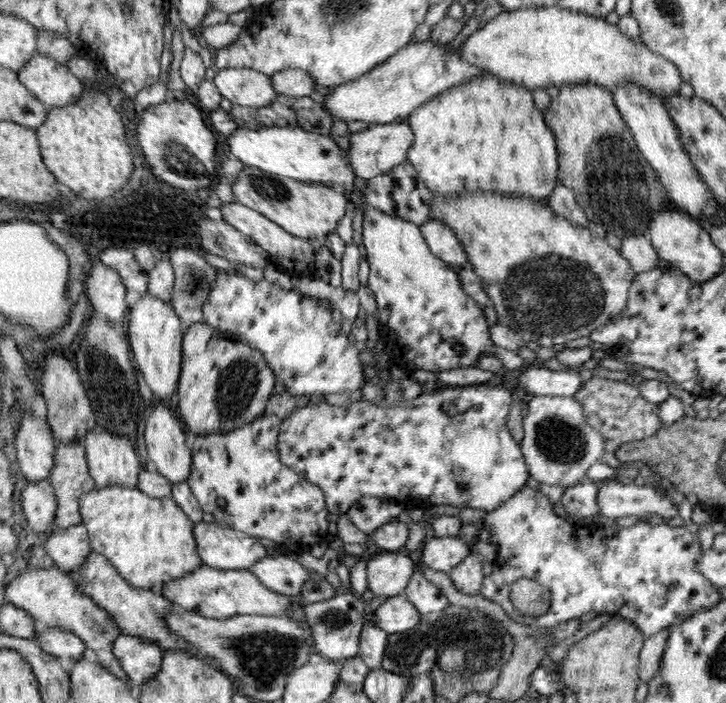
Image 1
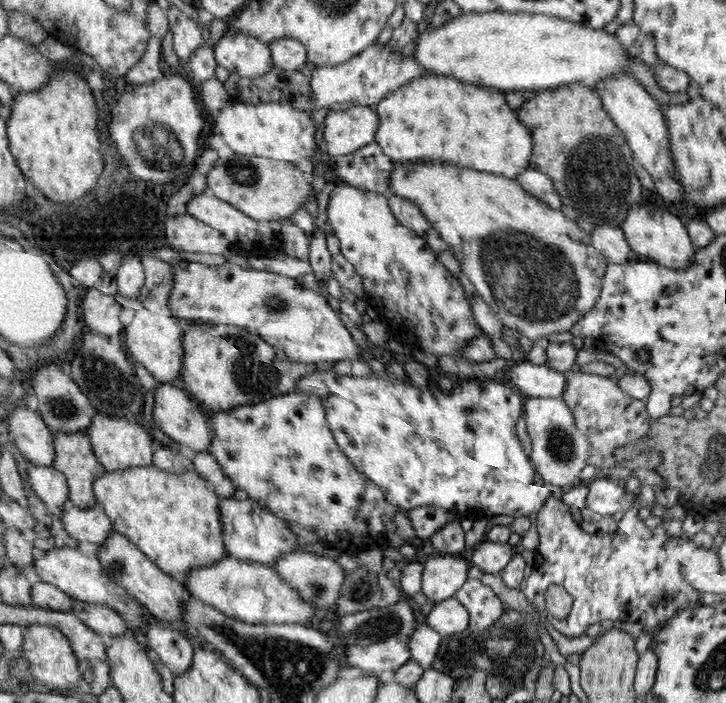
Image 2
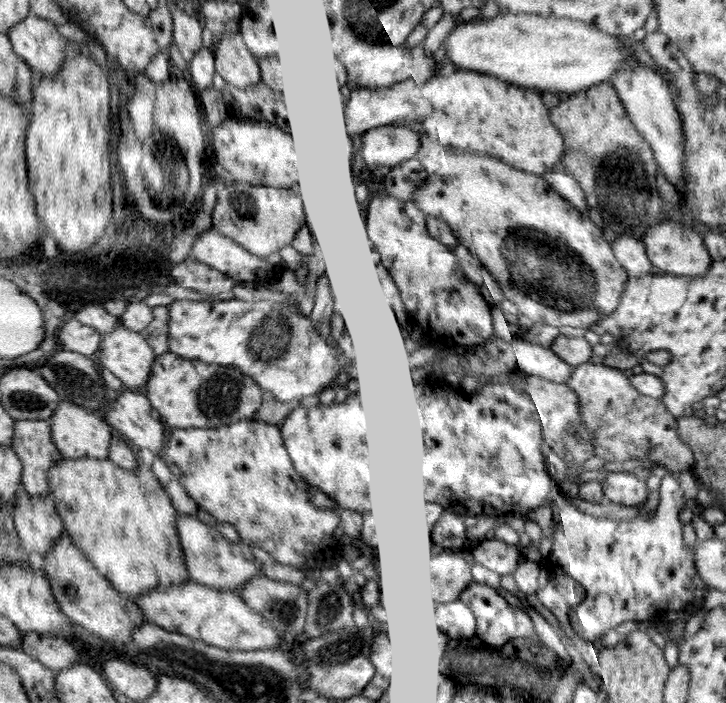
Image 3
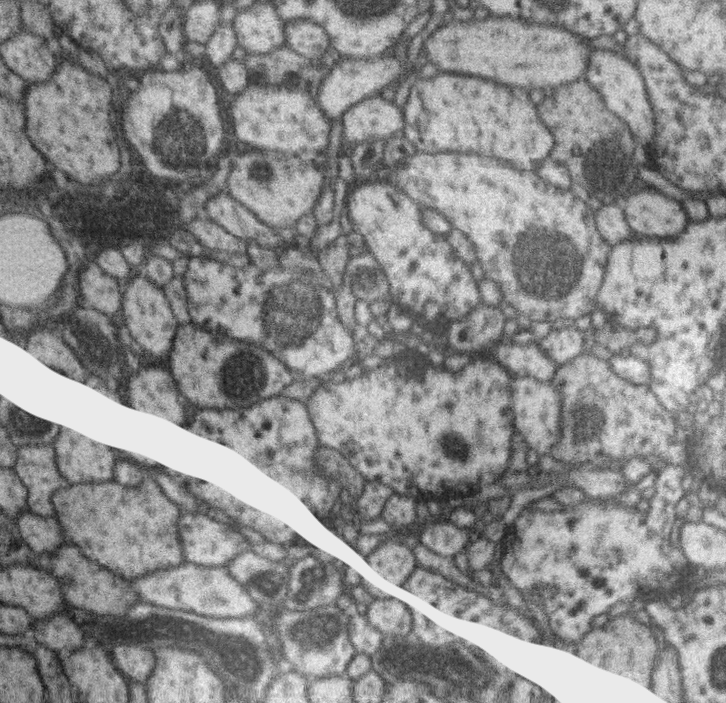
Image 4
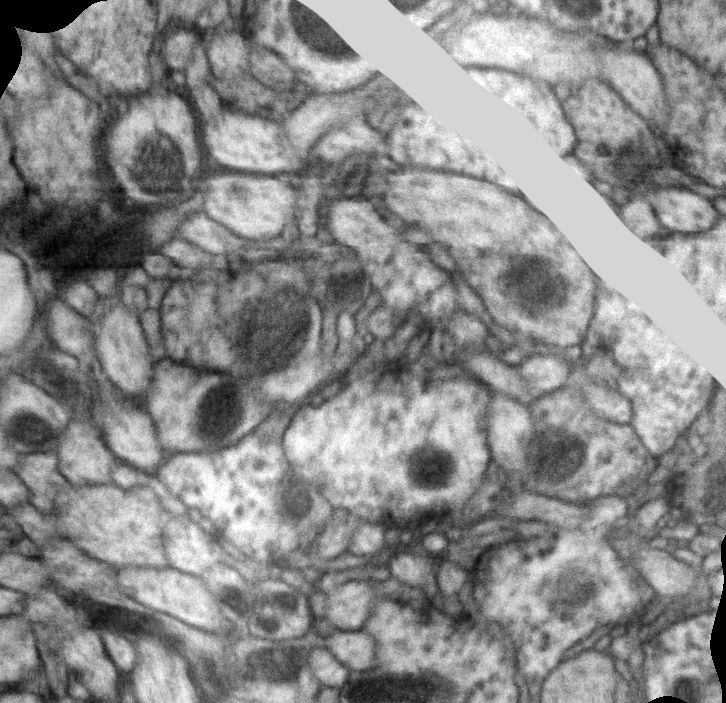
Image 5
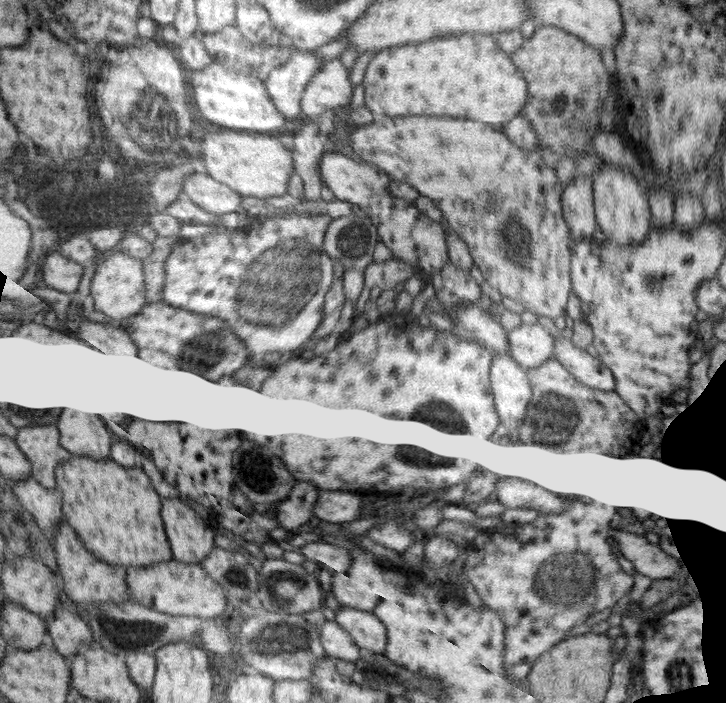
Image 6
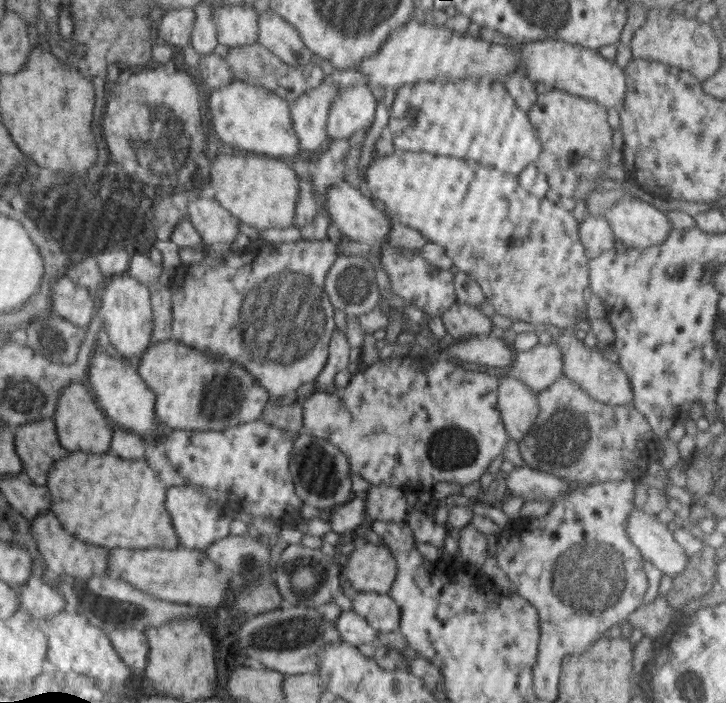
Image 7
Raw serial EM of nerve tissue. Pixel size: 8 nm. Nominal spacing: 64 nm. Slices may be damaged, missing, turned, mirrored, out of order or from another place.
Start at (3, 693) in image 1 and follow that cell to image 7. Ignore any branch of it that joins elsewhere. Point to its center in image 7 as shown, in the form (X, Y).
(14, 652)

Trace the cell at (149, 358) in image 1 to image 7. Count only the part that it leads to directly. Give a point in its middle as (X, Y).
(127, 306)

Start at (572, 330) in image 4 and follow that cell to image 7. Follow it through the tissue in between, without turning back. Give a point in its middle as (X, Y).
(541, 368)

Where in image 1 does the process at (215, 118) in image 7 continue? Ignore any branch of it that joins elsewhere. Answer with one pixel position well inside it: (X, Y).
(294, 153)

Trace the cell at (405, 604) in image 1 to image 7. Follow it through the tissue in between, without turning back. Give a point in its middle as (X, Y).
(379, 610)

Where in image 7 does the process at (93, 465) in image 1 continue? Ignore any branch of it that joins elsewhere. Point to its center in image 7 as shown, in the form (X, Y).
(82, 425)

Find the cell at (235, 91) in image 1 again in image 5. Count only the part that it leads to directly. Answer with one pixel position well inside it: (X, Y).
(229, 56)

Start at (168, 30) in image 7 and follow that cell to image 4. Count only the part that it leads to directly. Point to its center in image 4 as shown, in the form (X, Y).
(201, 21)

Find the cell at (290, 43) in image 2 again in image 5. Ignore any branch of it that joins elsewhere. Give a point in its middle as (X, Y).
(267, 66)

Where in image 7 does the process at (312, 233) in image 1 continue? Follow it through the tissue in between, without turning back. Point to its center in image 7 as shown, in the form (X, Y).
(264, 193)

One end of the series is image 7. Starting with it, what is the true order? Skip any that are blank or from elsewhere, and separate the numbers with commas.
7, 6, 5, 4, 3, 2, 1

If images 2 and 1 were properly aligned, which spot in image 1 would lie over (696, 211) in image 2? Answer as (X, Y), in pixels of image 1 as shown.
(712, 212)

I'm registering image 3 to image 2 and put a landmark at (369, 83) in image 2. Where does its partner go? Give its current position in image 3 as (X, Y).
(417, 104)

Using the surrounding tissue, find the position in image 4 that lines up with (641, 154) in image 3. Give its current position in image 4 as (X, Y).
(622, 138)

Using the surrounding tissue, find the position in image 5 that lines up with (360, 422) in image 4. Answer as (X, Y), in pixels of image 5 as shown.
(335, 449)

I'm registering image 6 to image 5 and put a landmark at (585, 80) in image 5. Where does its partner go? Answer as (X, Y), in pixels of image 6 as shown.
(540, 29)

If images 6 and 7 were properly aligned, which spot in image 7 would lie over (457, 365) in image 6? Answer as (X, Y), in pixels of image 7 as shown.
(467, 394)

